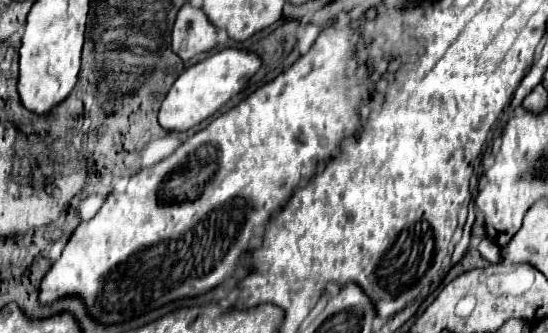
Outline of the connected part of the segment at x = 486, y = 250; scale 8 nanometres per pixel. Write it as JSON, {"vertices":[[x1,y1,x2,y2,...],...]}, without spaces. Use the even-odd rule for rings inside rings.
{"vertices":[[482,239,480,245,478,245,478,251,480,251,480,255,482,255,486,261,490,261,490,263,494,263,494,265,502,261,502,257,500,257,500,247,496,247,494,243,490,243,490,239]]}

